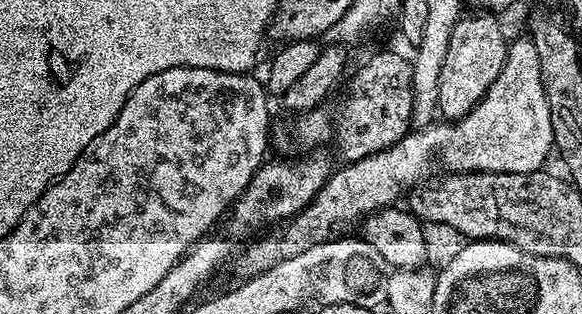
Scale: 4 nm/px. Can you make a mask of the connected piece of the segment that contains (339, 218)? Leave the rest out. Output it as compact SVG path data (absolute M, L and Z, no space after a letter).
M520 36L509 45L508 55L502 64L502 72L494 84L484 94L484 99L466 116L458 120L440 120L431 126L413 129L390 148L377 154L366 156L357 162L341 165L341 170L333 169L325 186L299 214L287 219L277 234L268 234L258 242L252 242L241 252L236 270L241 279L247 280L265 273L282 260L306 251L308 248L343 235L347 226L359 223L365 216L384 207L391 207L400 193L403 195L415 184L428 181L434 172L449 174L473 174L479 170L495 174L532 174L545 165L544 161L554 150L552 125L550 124L550 104L546 104L546 92L542 88L542 72L538 68L538 52L531 37Z

